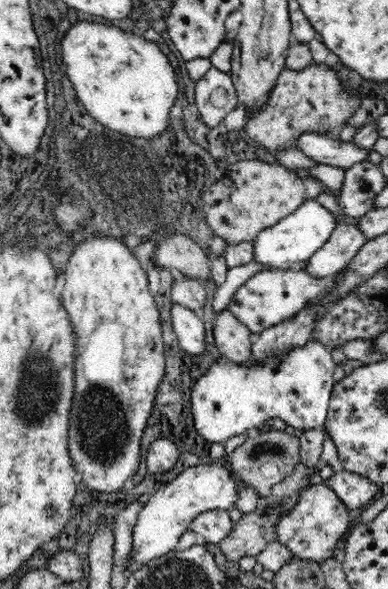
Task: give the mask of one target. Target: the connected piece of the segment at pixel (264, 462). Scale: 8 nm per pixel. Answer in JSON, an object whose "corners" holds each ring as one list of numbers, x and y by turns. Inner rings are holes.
{"corners":[[269,430,263,434,261,432,251,434,241,446,235,448,227,466,241,486,255,488,255,492,263,498,263,496,269,496,271,488,283,482,299,462,301,462,301,440,295,434,289,436,281,430]]}

